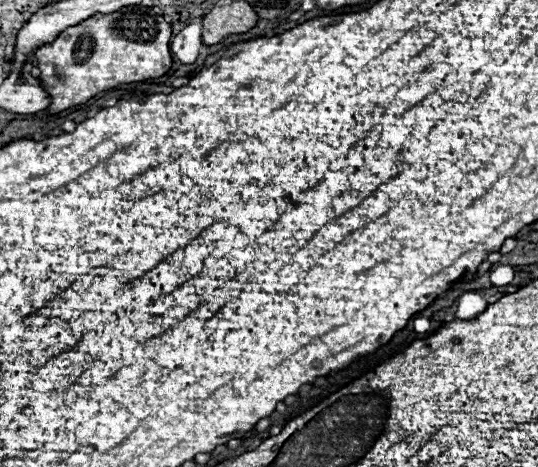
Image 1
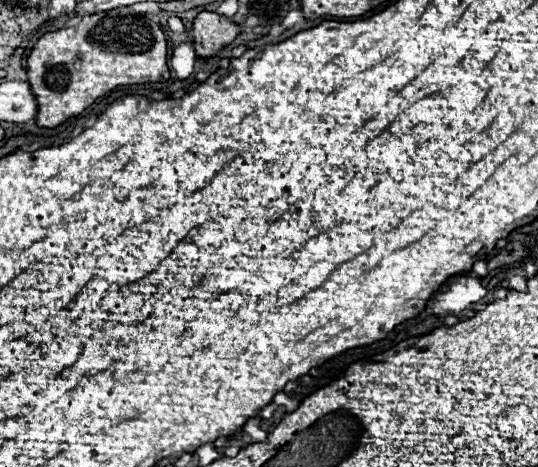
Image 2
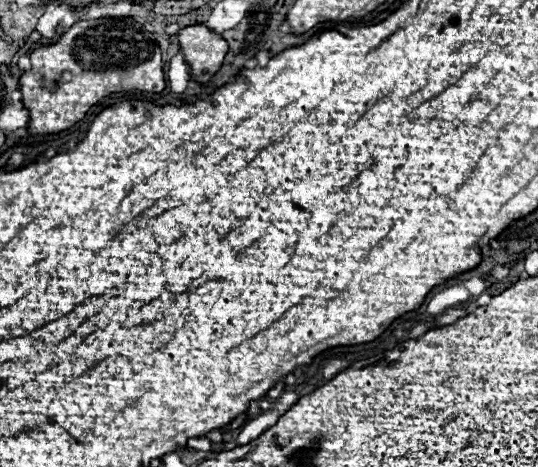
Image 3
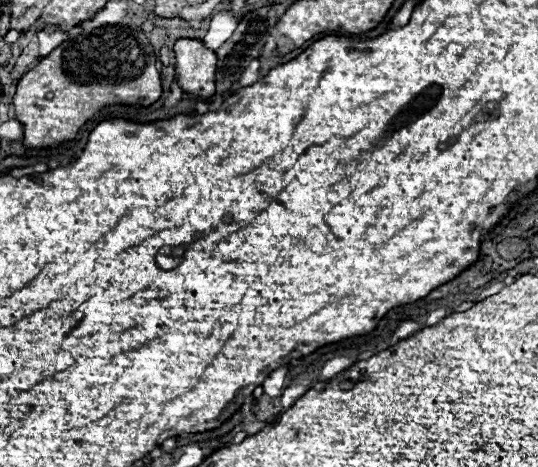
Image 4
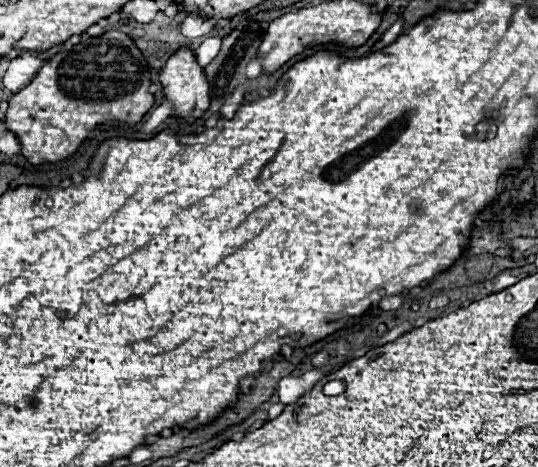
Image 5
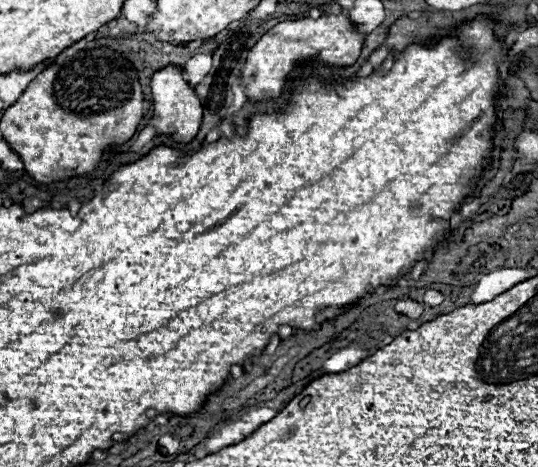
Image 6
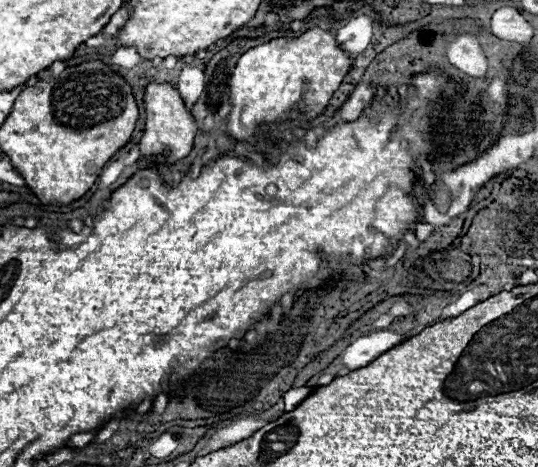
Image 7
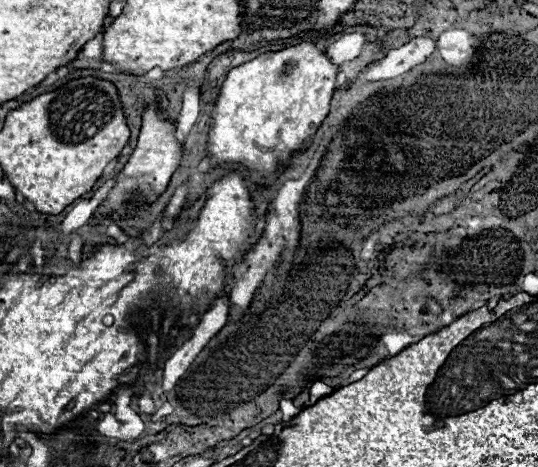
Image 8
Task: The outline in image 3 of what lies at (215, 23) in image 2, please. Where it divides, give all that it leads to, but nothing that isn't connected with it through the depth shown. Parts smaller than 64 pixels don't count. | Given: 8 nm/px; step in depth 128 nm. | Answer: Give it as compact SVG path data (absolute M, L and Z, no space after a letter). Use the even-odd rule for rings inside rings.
M196 24L180 30L178 42L184 54L184 62L190 68L192 80L198 84L208 84L210 78L220 70L228 52L226 40L210 32L204 24Z

